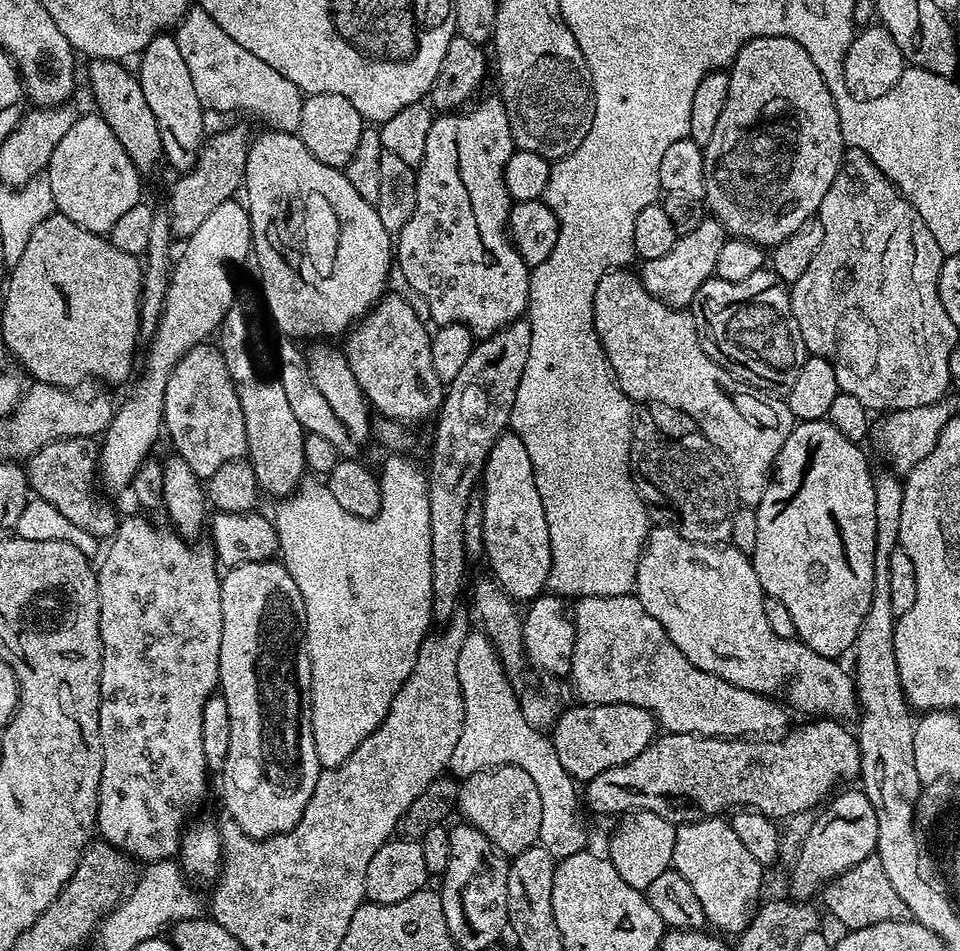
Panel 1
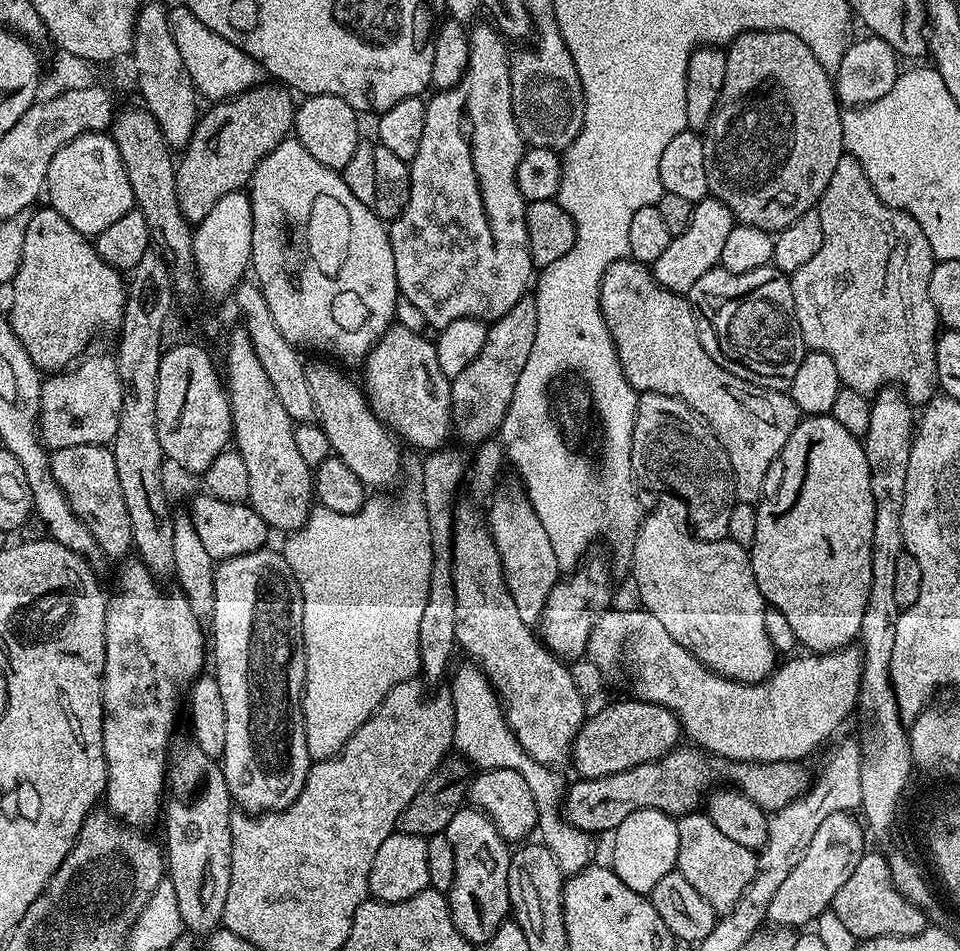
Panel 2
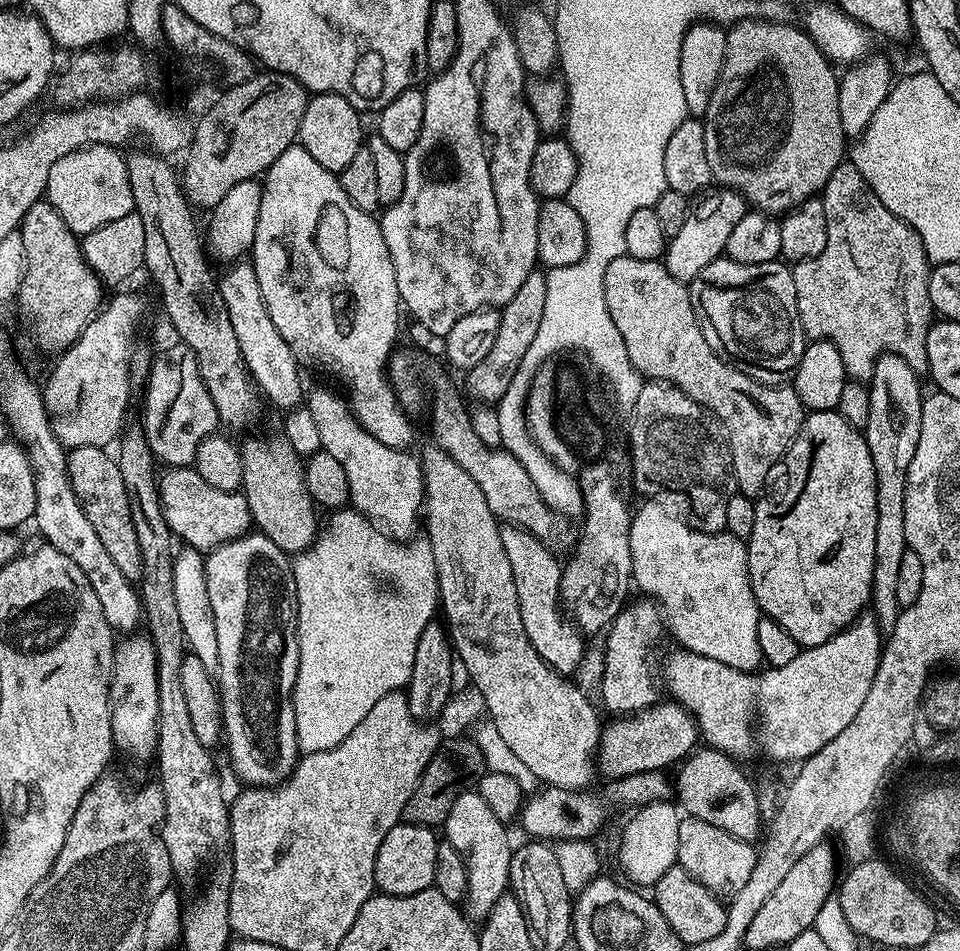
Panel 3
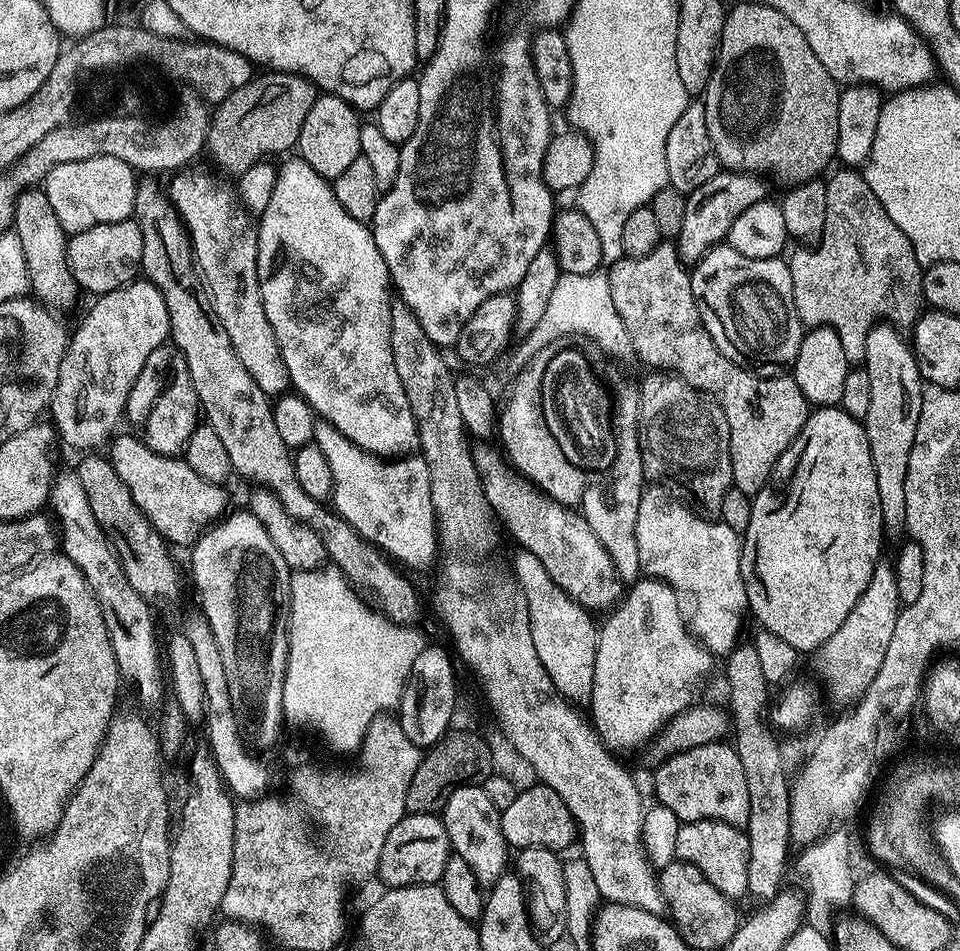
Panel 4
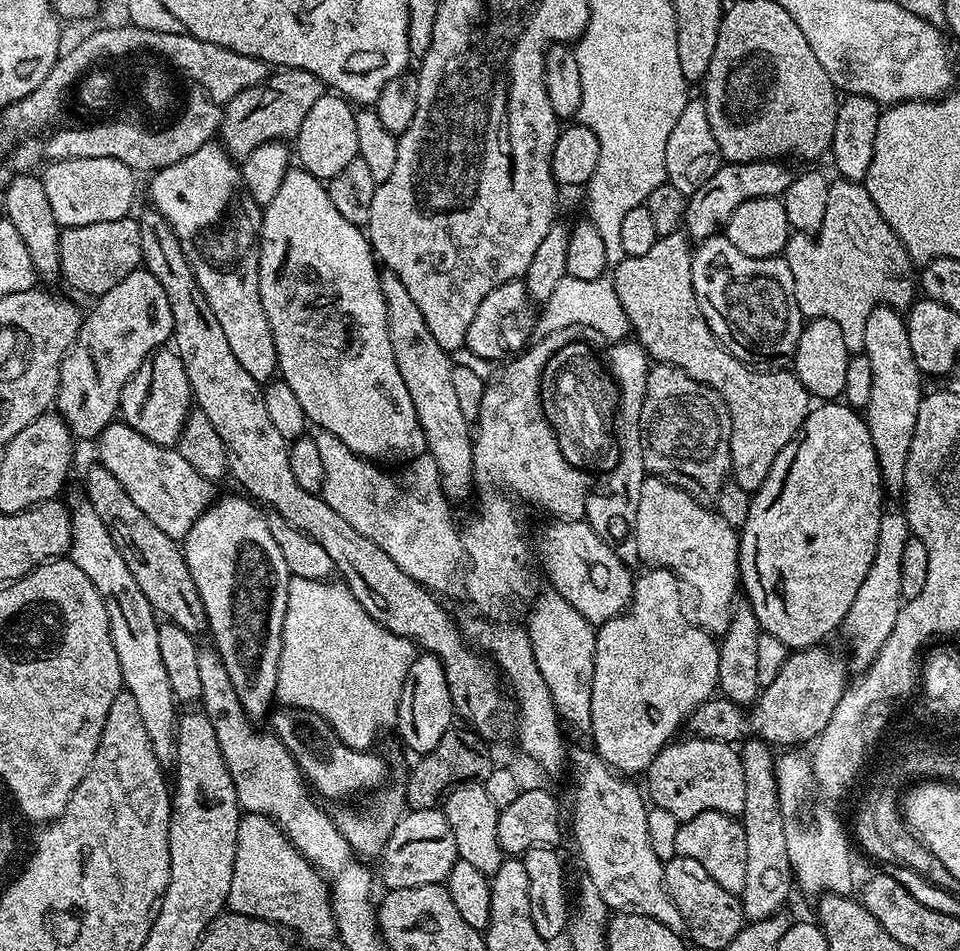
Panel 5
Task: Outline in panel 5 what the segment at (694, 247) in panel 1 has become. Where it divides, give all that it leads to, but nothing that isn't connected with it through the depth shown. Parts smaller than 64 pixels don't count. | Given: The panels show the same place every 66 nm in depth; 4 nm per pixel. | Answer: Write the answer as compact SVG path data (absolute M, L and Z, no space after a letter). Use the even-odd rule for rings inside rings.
M755 160L745 164L721 163L714 178L709 178L688 196L683 231L693 241L708 240L727 225L728 219L732 217L734 210L738 210L738 206L742 206L742 202L759 196L783 197L794 175L793 169L788 169L784 164L787 163L780 160Z

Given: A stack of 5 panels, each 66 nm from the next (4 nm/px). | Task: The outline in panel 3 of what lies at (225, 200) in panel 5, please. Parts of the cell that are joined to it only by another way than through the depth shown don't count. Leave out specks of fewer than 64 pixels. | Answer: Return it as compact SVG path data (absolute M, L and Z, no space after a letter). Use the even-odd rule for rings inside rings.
M236 262L225 268L228 269L224 277L219 277L218 287L226 314L230 314L230 326L234 326L234 334L238 334L238 346L248 375L267 403L269 400L276 408L291 410L306 396L306 387L300 381L301 365L296 363L290 346L286 346L286 338L278 334L278 326L270 322L266 302L262 302L262 290L258 290L258 274L254 274L251 263Z

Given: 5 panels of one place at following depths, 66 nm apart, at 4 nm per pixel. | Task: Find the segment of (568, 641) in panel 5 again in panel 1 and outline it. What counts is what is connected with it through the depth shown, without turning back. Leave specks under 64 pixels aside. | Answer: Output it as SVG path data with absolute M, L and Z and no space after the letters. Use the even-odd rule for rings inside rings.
M505 431L504 435L500 436L496 440L496 445L490 450L488 455L488 462L484 465L484 471L482 473L482 488L484 484L484 503L479 505L482 512L482 538L484 539L483 546L483 559L488 559L488 568L490 571L491 579L495 580L507 596L512 597L513 601L531 602L536 599L545 591L548 575L552 569L552 551L550 550L550 530L546 527L546 510L542 510L542 498L538 498L538 486L534 482L534 468L530 466L530 456L526 454L526 446L522 446L522 442L512 431Z

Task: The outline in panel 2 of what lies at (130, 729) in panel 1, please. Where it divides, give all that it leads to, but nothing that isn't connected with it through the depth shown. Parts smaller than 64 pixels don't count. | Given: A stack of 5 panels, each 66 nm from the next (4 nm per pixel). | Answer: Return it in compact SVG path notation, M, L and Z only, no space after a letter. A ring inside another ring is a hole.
M132 558L127 561L128 565L120 572L120 589L116 592L116 597L108 600L106 610L106 662L104 663L104 721L102 722L102 742L104 743L104 757L108 763L108 786L106 789L107 811L111 812L117 820L137 829L147 829L147 824L152 824L161 819L162 801L166 796L166 781L168 778L168 768L170 765L170 749L173 747L172 731L176 728L176 707L180 704L180 688L187 689L197 680L197 677L205 671L204 652L206 656L206 628L194 607L193 601L187 595L167 596L160 592L156 585L157 577L153 575L147 565L139 559Z

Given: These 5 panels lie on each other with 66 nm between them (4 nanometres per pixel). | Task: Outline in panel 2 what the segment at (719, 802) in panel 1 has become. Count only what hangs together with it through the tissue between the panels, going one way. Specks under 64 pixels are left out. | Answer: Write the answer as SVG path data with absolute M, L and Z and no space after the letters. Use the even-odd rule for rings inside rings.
M677 746L662 758L651 760L642 766L634 766L630 770L622 770L618 774L593 780L580 778L575 781L577 784L569 783L562 801L563 815L568 823L578 830L608 834L615 830L628 814L639 808L664 811L675 818L695 812L701 807L705 793L721 782L735 786L769 814L790 806L808 790L810 772L808 776L807 770L803 768L805 765L795 760L779 760L765 764L733 762L717 758L695 746L684 747Z

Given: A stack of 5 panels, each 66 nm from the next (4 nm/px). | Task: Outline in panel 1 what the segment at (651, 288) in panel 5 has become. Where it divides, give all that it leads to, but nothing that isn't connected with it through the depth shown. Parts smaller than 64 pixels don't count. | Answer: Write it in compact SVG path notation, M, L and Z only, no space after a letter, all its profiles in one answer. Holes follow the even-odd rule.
M613 268L612 271L602 274L602 278L596 287L596 293L592 299L592 329L596 331L600 344L604 347L604 356L608 359L608 364L612 368L612 375L616 385L627 394L628 399L640 406L649 404L669 404L678 410L685 412L689 418L696 423L707 440L710 441L728 460L728 465L732 468L732 475L736 477L736 498L737 501L745 508L756 508L762 502L762 494L766 494L770 477L774 472L774 465L778 454L782 450L782 446L786 442L786 438L790 438L794 427L794 417L787 403L783 399L776 398L773 404L768 404L764 408L764 412L760 412L755 416L752 412L743 412L726 393L720 388L737 387L738 381L732 377L726 370L722 370L722 366L718 366L709 356L702 350L702 342L696 333L696 323L692 317L691 311L683 308L672 308L669 304L664 304L658 298L654 298L647 290L639 275L635 271L625 270L624 268Z

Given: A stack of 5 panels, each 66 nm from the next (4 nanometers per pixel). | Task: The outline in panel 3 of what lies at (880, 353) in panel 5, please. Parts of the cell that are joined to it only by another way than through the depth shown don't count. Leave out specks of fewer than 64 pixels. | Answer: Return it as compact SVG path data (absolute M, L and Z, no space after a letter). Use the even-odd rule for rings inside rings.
M879 356L868 389L870 422L862 429L870 458L874 462L878 510L878 526L874 530L874 578L870 612L884 634L894 630L902 611L898 602L898 573L902 554L910 550L906 542L906 474L914 459L914 449L918 446L918 434L922 430L924 396L920 392L920 380L921 377L901 356Z

